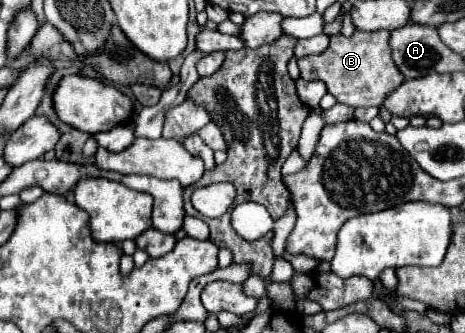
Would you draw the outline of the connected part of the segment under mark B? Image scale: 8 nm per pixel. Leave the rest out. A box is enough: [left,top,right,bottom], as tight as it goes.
[297,31,405,107]

